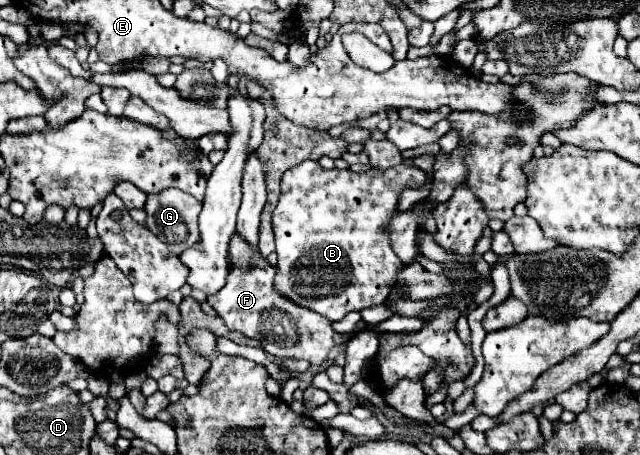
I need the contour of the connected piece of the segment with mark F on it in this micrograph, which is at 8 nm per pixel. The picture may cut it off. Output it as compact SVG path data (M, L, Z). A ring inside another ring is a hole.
M239 233L231 237L229 253L231 271L227 275L227 285L219 293L207 297L207 303L217 311L225 325L245 337L261 341L261 347L277 359L305 359L311 365L321 365L327 359L329 349L339 343L339 333L333 331L331 321L279 295L273 281L275 268L269 265L267 257L263 257L255 245L247 243Z

